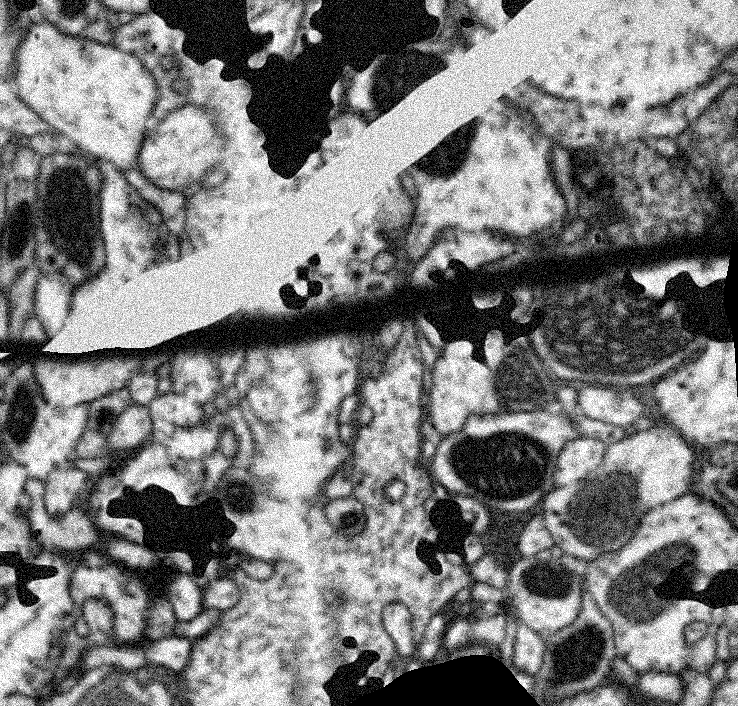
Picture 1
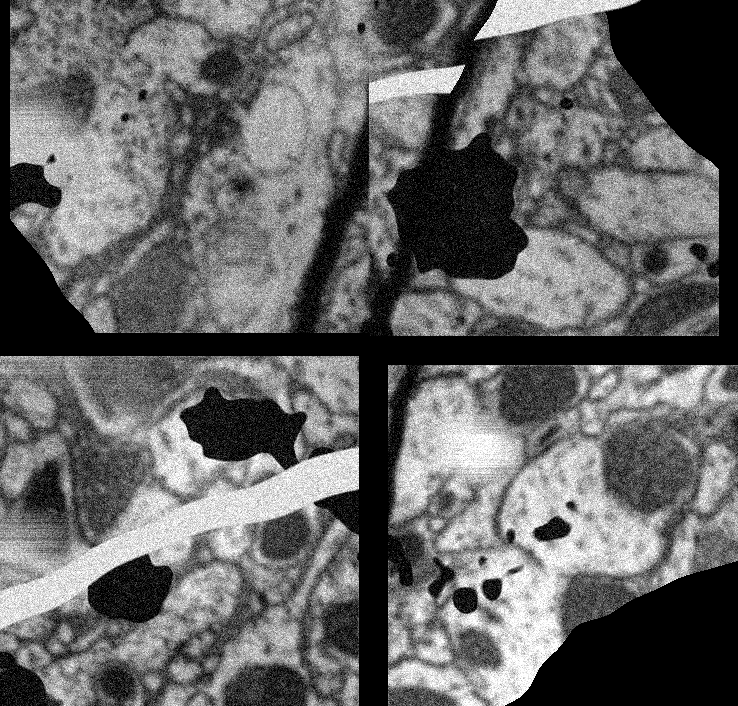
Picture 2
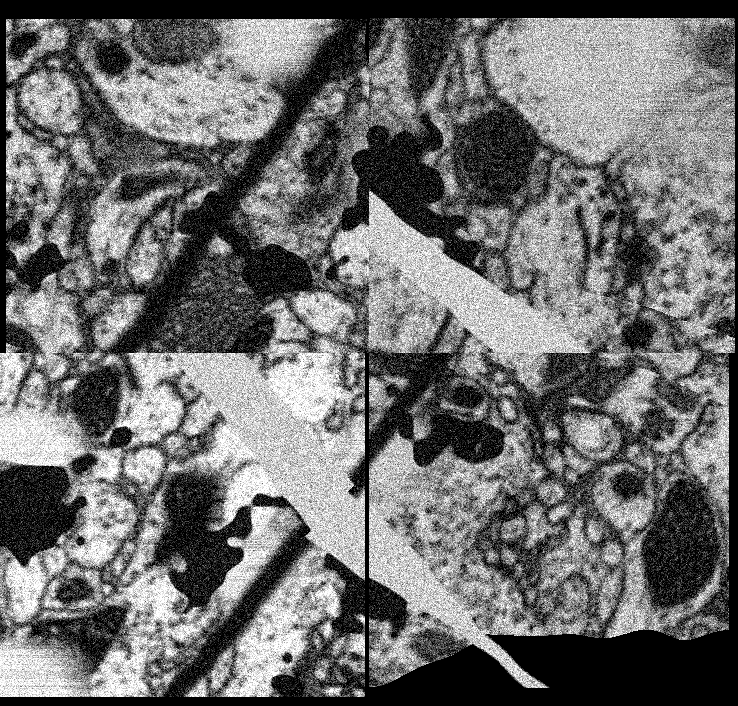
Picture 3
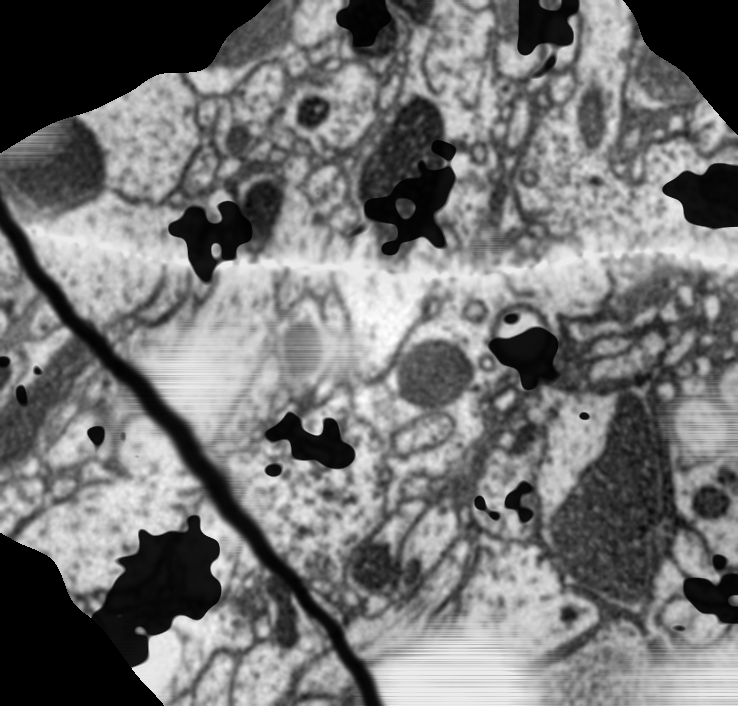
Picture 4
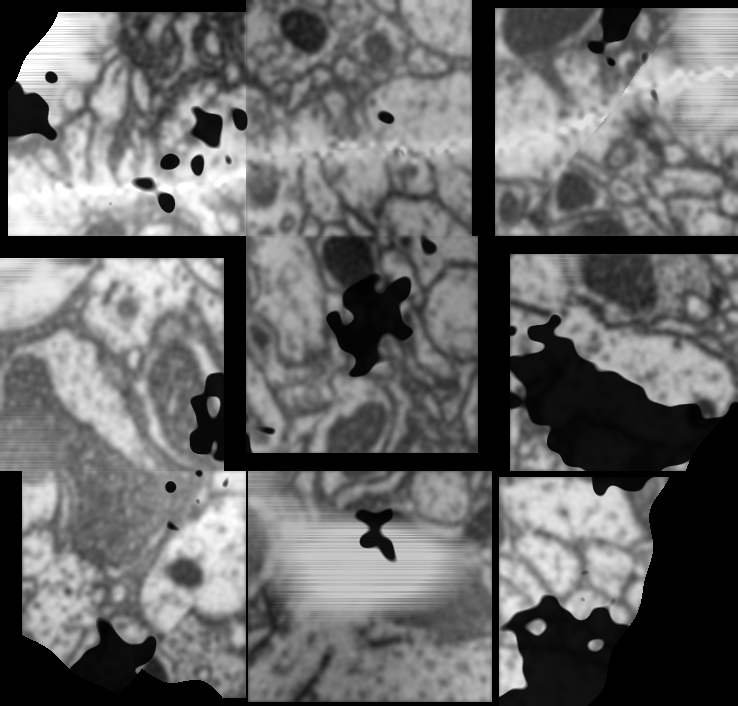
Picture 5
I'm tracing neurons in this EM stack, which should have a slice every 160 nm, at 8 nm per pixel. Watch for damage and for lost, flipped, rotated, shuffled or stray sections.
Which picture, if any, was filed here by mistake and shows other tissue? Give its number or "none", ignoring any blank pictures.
none

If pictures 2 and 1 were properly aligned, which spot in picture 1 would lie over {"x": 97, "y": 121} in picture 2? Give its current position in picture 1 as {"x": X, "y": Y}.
{"x": 291, "y": 653}

